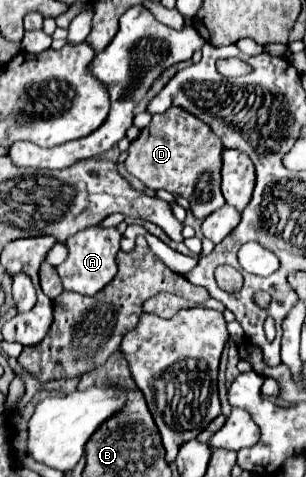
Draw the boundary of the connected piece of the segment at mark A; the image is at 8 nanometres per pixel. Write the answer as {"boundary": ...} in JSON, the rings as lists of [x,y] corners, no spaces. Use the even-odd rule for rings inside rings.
{"boundary":[[[101,224],[89,226],[89,228],[81,230],[79,234],[73,234],[71,238],[67,238],[63,242],[67,246],[67,258],[59,266],[55,266],[57,274],[61,276],[61,282],[63,282],[65,290],[93,296],[107,282],[111,282],[115,272],[117,272],[115,254],[119,250],[119,240],[121,240],[121,234],[119,234],[117,228],[105,228]]]}

